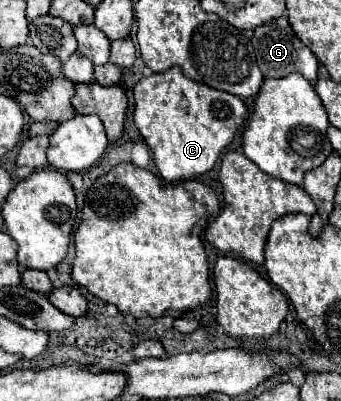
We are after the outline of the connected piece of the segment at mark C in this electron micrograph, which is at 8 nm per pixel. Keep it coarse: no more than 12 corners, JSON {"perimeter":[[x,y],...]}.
{"perimeter":[[180,67],[134,85],[166,183],[208,173],[248,119]]}

